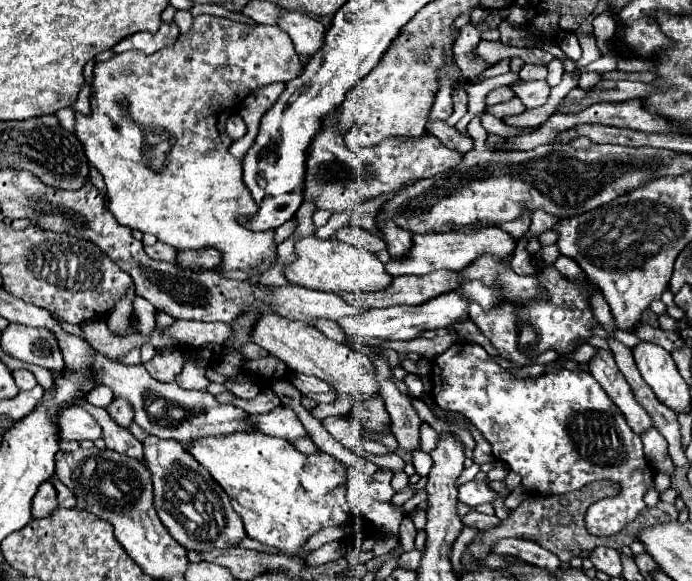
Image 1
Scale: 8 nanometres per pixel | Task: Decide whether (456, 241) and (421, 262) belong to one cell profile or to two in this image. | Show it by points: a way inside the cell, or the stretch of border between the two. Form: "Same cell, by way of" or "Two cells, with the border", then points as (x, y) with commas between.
Same cell, by way of (441, 241)

